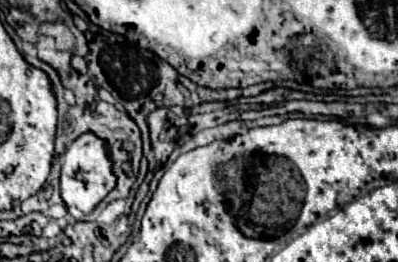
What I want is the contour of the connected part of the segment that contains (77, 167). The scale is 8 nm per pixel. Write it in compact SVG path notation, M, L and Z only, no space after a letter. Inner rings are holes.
M92 132L80 134L66 150L62 176L60 176L60 194L68 208L76 208L82 214L90 214L96 204L106 198L106 194L116 186L116 174L112 172L112 160L108 160L108 148Z

